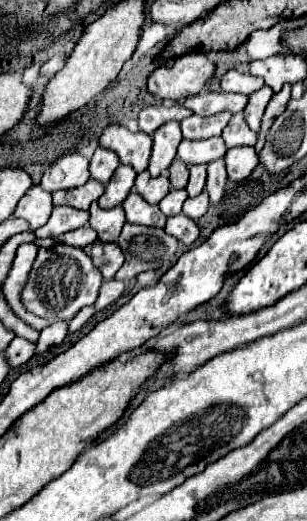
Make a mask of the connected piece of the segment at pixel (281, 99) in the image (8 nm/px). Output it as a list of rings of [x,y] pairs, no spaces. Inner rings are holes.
[[[283,85],[283,89],[279,93],[273,95],[273,99],[269,101],[267,109],[265,109],[265,115],[263,115],[263,125],[261,125],[261,133],[259,133],[259,143],[255,145],[257,151],[263,149],[263,143],[265,143],[265,135],[267,131],[271,129],[271,123],[275,117],[279,117],[285,109],[287,109],[287,103],[289,103],[289,97],[291,97],[291,85]]]

